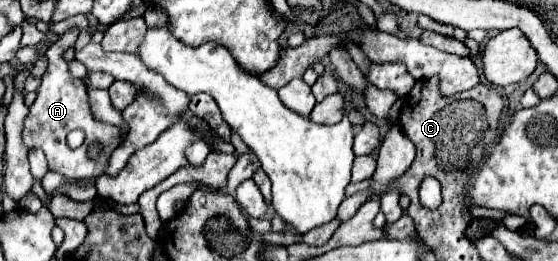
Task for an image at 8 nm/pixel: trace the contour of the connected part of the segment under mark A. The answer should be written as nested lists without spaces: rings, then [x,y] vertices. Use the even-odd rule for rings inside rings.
[[[73,27],[67,33],[63,33],[47,49],[45,57],[49,59],[49,65],[47,65],[47,71],[43,73],[43,77],[41,77],[41,85],[37,89],[37,99],[29,107],[29,115],[25,117],[23,145],[27,149],[33,149],[33,147],[43,149],[51,171],[59,171],[59,173],[63,173],[63,175],[67,175],[71,179],[73,177],[75,179],[79,179],[79,177],[85,179],[85,177],[93,177],[93,175],[103,173],[103,161],[107,161],[111,151],[119,145],[119,129],[113,127],[113,125],[107,125],[107,123],[101,123],[101,121],[93,119],[93,115],[89,111],[89,101],[87,101],[87,87],[85,87],[85,83],[81,79],[71,75],[69,65],[63,59],[63,53],[69,47],[75,45],[77,37],[79,37],[79,29]],[[73,129],[81,129],[85,133],[85,141],[77,149],[71,149],[71,147],[67,147],[67,143],[63,143],[67,133],[73,131]],[[91,141],[103,141],[103,153],[97,159],[89,159],[87,157],[87,145]]]

